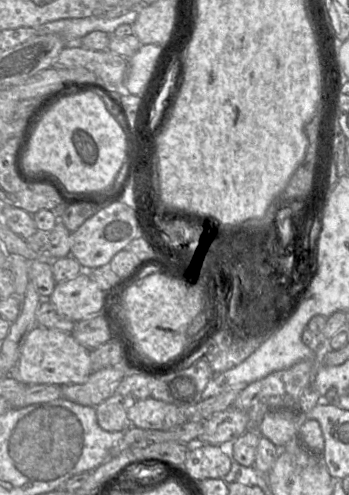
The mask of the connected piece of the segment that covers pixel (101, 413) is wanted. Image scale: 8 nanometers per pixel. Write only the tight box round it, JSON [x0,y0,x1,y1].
[95,393,137,432]

